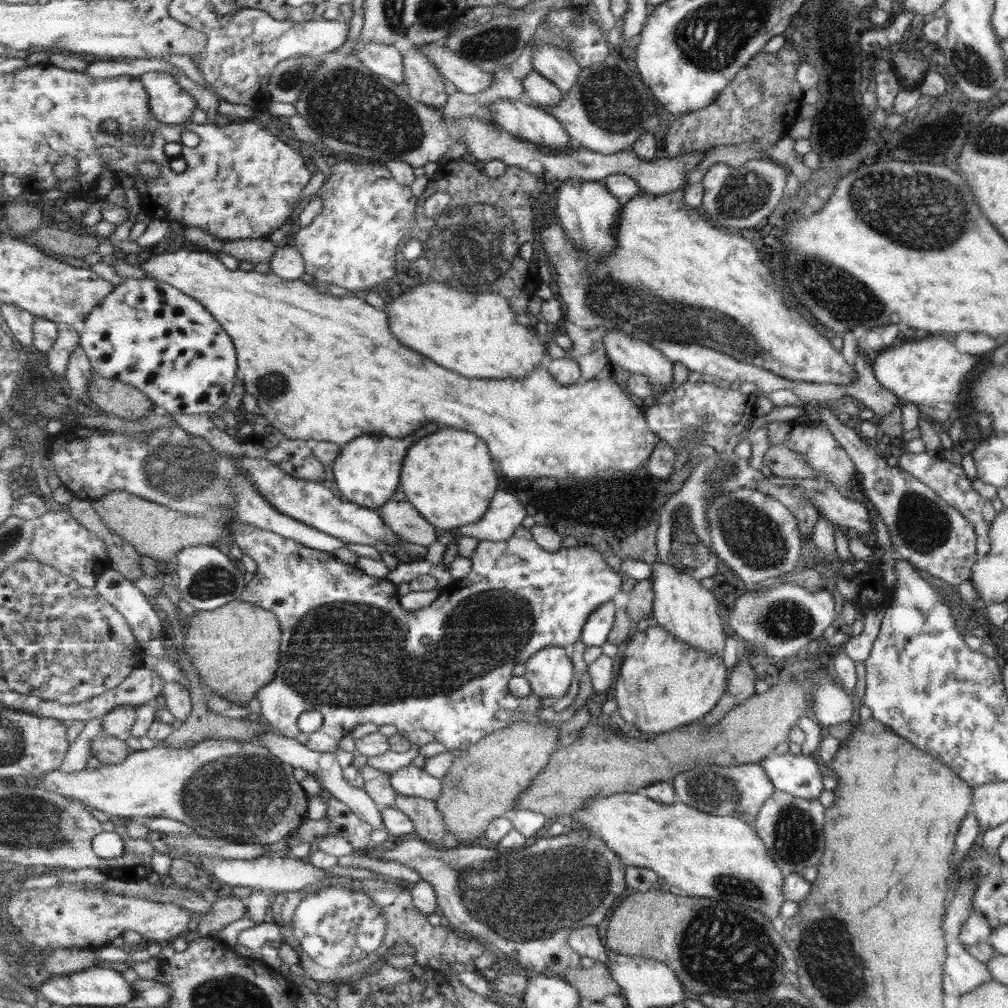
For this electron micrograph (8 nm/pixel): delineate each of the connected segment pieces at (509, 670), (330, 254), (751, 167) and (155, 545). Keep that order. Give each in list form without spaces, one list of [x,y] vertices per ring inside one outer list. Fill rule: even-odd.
[[[242,521],[239,522],[241,524],[235,530],[235,542],[243,550],[243,553],[253,559],[258,566],[253,578],[246,584],[246,589],[243,591],[241,599],[274,612],[278,616],[283,632],[282,659],[281,666],[279,666],[279,674],[275,676],[275,680],[271,680],[271,684],[267,684],[267,686],[259,690],[255,705],[256,710],[271,725],[271,728],[269,728],[271,733],[281,733],[297,739],[307,748],[319,752],[335,752],[335,748],[339,746],[345,735],[349,735],[349,732],[357,724],[367,724],[367,722],[376,724],[379,727],[384,724],[395,725],[398,728],[398,732],[406,736],[416,747],[425,746],[429,742],[441,742],[449,751],[456,753],[465,752],[483,737],[513,724],[513,722],[497,719],[497,715],[495,715],[497,710],[507,708],[507,710],[537,714],[537,710],[541,707],[540,698],[537,695],[521,698],[510,691],[510,680],[514,678],[514,667],[518,664],[526,664],[535,653],[553,645],[570,649],[575,642],[582,639],[582,633],[590,620],[591,612],[595,612],[595,608],[601,607],[602,604],[610,603],[619,592],[623,592],[624,580],[621,574],[615,572],[605,562],[605,558],[603,558],[603,554],[599,550],[593,550],[593,548],[565,548],[565,550],[559,552],[549,552],[539,546],[530,530],[527,530],[525,526],[519,526],[517,532],[509,540],[481,541],[477,553],[470,559],[474,566],[469,577],[465,577],[462,580],[454,580],[449,586],[441,589],[439,598],[425,610],[409,612],[402,607],[399,584],[395,584],[395,581],[389,580],[387,577],[367,576],[357,566],[343,564],[332,553],[308,548],[306,545],[299,544],[299,541],[281,536],[277,532],[258,528]],[[307,710],[319,710],[325,715],[323,728],[319,732],[315,732],[315,734],[305,734],[297,726],[297,719],[299,719],[301,713]]]
[[[344,161],[331,163],[331,176],[317,192],[322,212],[303,229],[297,229],[294,247],[305,259],[305,272],[319,284],[333,284],[348,290],[348,293],[372,291],[381,282],[394,280],[398,271],[398,252],[406,235],[415,227],[415,204],[417,197],[411,188],[399,184],[391,169],[384,162]]]
[[[747,160],[739,168],[731,168],[727,164],[713,164],[701,177],[703,183],[701,212],[711,220],[711,224],[719,224],[719,228],[727,231],[743,233],[747,228],[753,232],[755,228],[761,230],[765,218],[782,197],[783,186],[789,173],[789,169],[773,160]]]
[[[114,491],[108,496],[93,501],[93,509],[100,515],[103,523],[115,533],[129,540],[139,555],[168,565],[169,556],[177,556],[188,547],[201,544],[213,544],[207,540],[219,540],[223,532],[215,532],[215,518],[207,516],[189,516],[176,512],[163,504],[146,500],[129,492]]]

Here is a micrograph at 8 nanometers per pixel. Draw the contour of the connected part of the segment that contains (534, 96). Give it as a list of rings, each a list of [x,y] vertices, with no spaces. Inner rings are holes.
[[[535,70],[524,79],[524,87],[524,93],[529,94],[533,103],[544,110],[559,106],[564,98],[564,92],[559,86]]]

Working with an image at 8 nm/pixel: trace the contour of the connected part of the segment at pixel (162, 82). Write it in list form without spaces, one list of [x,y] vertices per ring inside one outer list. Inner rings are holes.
[[[147,72],[141,78],[150,96],[153,115],[165,124],[181,124],[193,118],[197,99],[170,72]]]

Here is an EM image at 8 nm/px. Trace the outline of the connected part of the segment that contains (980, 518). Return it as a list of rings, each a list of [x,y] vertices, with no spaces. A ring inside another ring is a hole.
[[[906,450],[897,458],[896,467],[903,472],[907,472],[923,484],[943,500],[948,506],[951,506],[960,516],[963,516],[974,529],[976,534],[975,549],[978,556],[987,555],[990,552],[989,530],[991,522],[995,519],[996,512],[993,510],[990,500],[979,496],[972,488],[972,481],[967,478],[961,469],[960,464],[947,462],[943,456],[931,457],[925,453],[912,453]]]

